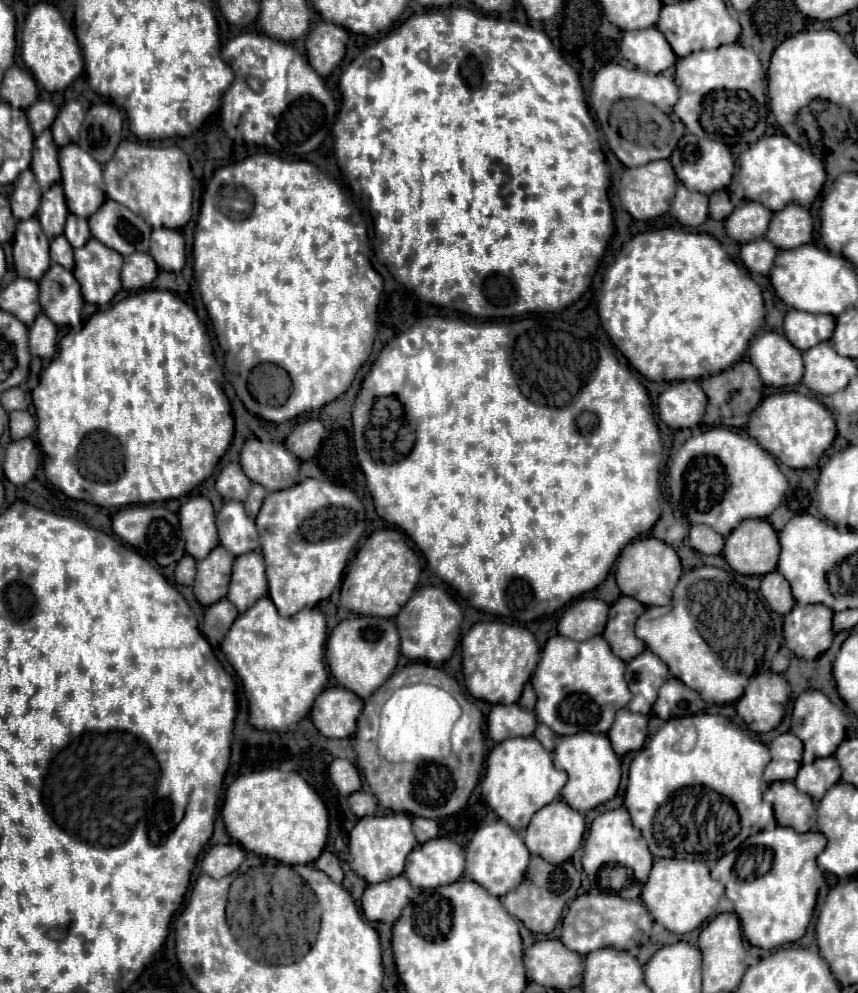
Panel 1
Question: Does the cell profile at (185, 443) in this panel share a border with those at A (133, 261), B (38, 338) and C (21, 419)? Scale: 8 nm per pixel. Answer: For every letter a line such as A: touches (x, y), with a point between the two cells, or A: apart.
A: touches (140, 289)
B: touches (55, 353)
C: touches (35, 421)

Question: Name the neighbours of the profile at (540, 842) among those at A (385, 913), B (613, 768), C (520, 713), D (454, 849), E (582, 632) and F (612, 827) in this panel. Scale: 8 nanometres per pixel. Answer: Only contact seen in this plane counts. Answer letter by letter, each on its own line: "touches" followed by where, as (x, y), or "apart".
A: apart
B: touches (570, 806)
C: apart
D: apart
E: apart
F: touches (583, 839)

